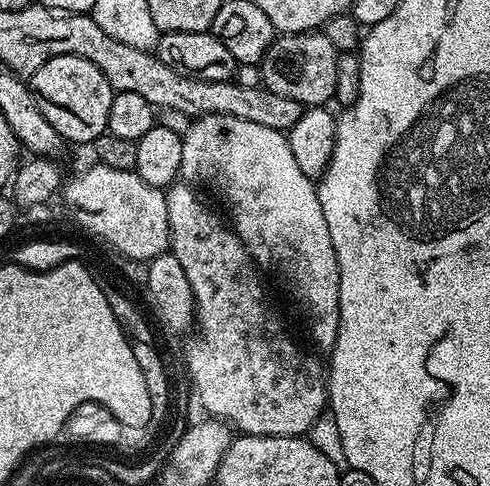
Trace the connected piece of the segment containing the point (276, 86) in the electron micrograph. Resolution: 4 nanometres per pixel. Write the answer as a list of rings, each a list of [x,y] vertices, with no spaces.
[[[320,30],[304,31],[298,35],[278,34],[267,49],[267,53],[261,58],[260,82],[271,93],[279,93],[279,97],[291,97],[291,101],[299,101],[306,108],[320,107],[333,99],[338,54],[335,45],[331,45],[331,41],[327,41],[327,37]]]

